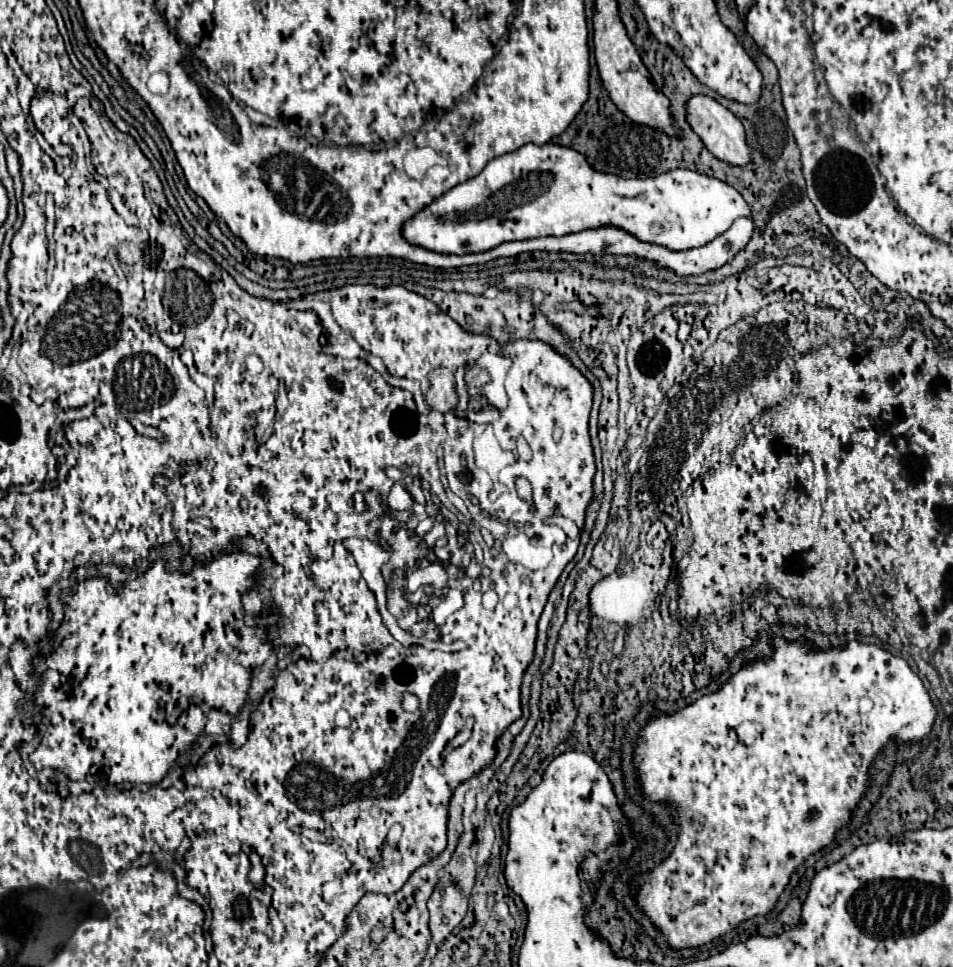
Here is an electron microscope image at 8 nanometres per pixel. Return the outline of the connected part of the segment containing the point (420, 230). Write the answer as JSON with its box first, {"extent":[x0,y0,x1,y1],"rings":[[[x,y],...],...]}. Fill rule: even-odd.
{"extent":[402,143,750,253],"rings":[[[526,143],[514,153],[506,153],[498,159],[492,159],[484,171],[458,187],[452,187],[442,199],[436,199],[430,207],[424,207],[406,227],[402,235],[406,241],[418,243],[430,251],[442,253],[482,253],[504,241],[522,241],[532,237],[546,235],[566,235],[582,229],[594,229],[600,225],[616,225],[632,235],[638,235],[642,241],[658,243],[674,251],[684,251],[690,247],[700,247],[710,239],[722,235],[732,227],[740,217],[750,215],[750,207],[744,197],[728,183],[702,175],[690,169],[666,171],[658,177],[646,179],[624,179],[614,173],[602,173],[594,169],[584,153],[564,147],[558,143],[534,145]]]}

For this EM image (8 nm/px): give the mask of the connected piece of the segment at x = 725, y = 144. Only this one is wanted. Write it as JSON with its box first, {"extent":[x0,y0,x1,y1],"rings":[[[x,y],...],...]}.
{"extent":[686,95,752,165],"rings":[[[692,95],[686,101],[686,121],[690,123],[692,131],[704,141],[706,149],[722,159],[728,161],[732,165],[746,165],[752,161],[750,157],[750,149],[746,145],[746,137],[744,137],[744,127],[740,123],[738,117],[734,117],[726,107],[722,107],[716,99],[708,97],[708,95]]]}

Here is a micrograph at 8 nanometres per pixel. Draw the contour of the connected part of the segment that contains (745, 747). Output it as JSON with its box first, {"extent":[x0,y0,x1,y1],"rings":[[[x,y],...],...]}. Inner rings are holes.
{"extent":[636,639,936,949],"rings":[[[774,639],[776,653],[768,661],[754,661],[746,663],[736,675],[730,677],[728,683],[722,685],[718,693],[706,695],[692,703],[690,707],[678,711],[676,715],[656,715],[646,727],[642,729],[640,737],[636,739],[636,767],[640,771],[640,785],[646,797],[652,801],[668,801],[674,803],[678,809],[676,823],[680,827],[678,843],[672,851],[672,855],[662,861],[652,873],[646,877],[638,877],[638,905],[646,911],[650,921],[666,935],[668,943],[676,949],[682,947],[698,947],[704,945],[730,929],[734,929],[740,921],[746,921],[754,915],[766,915],[774,903],[778,901],[780,893],[784,891],[786,883],[790,881],[792,871],[812,853],[822,849],[834,839],[836,829],[850,819],[852,809],[860,801],[860,797],[866,791],[868,783],[868,767],[874,759],[874,755],[880,751],[882,745],[890,737],[902,739],[902,741],[912,741],[912,739],[922,739],[930,733],[930,727],[936,717],[936,709],[930,701],[928,691],[924,689],[920,677],[912,673],[908,663],[902,657],[890,655],[886,649],[878,645],[866,645],[858,641],[850,641],[846,649],[842,651],[814,651],[812,647],[804,647],[802,641],[788,643],[784,639]],[[756,723],[756,737],[746,741],[746,725]]]}

